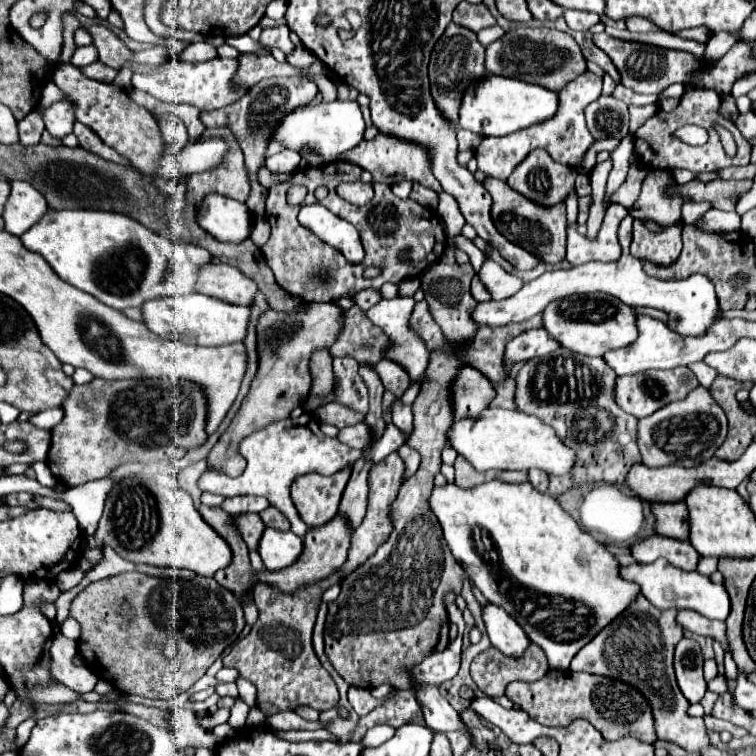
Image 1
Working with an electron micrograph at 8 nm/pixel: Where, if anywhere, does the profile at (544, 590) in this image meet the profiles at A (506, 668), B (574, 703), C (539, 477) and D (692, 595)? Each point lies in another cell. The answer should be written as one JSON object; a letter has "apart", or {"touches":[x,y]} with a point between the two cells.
{"A":{"touches":[543,651]},"B":{"touches":[559,669]},"C":{"touches":[535,488]},"D":{"touches":[628,580]}}

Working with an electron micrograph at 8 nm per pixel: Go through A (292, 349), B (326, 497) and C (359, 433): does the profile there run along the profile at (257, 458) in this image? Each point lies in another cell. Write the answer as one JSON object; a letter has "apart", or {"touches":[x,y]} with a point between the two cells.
{"A":{"touches":[241,455]},"B":{"touches":[305,474]},"C":{"touches":[349,446]}}

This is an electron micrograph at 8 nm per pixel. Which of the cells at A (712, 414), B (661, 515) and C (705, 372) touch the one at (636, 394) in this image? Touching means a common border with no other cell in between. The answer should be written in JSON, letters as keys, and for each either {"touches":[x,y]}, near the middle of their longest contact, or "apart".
{"A":{"touches":[669,402]},"B":"apart","C":{"touches":[694,374]}}

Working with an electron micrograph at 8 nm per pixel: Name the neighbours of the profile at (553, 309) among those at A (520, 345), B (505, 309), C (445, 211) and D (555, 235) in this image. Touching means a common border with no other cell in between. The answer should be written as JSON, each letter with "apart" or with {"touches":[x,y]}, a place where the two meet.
{"A":{"touches":[550,336]},"B":{"touches":[589,293]},"C":"apart","D":"apart"}

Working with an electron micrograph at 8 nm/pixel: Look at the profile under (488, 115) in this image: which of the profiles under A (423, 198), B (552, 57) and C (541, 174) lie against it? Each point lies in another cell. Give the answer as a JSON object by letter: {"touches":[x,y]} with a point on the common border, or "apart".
{"A":"apart","B":{"touches":[523,81]},"C":"apart"}

